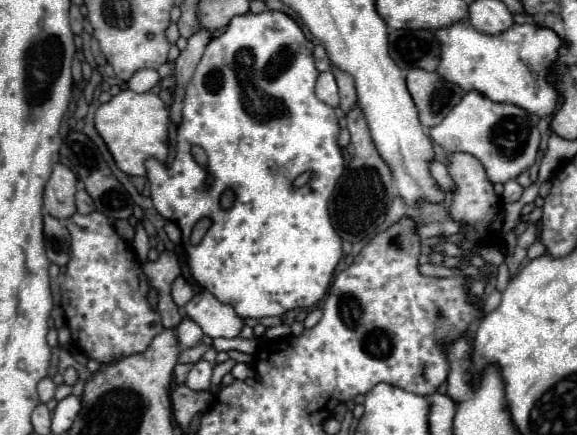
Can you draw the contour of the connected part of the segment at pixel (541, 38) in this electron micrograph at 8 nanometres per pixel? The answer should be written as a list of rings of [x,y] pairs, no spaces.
[[[463,19],[451,23],[449,27],[437,29],[435,37],[441,47],[437,73],[443,79],[459,85],[463,91],[475,89],[491,101],[513,103],[539,117],[551,115],[555,111],[557,91],[545,81],[545,75],[557,57],[561,41],[551,29],[525,23],[513,25],[497,35],[485,35],[477,31],[467,19]]]

